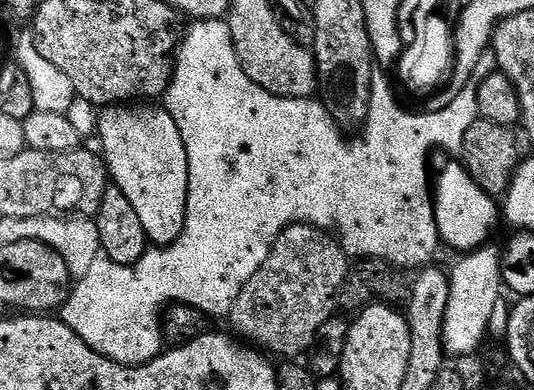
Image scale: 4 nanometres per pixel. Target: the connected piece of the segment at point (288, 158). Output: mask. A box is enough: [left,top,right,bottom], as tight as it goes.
[62,21,480,367]

